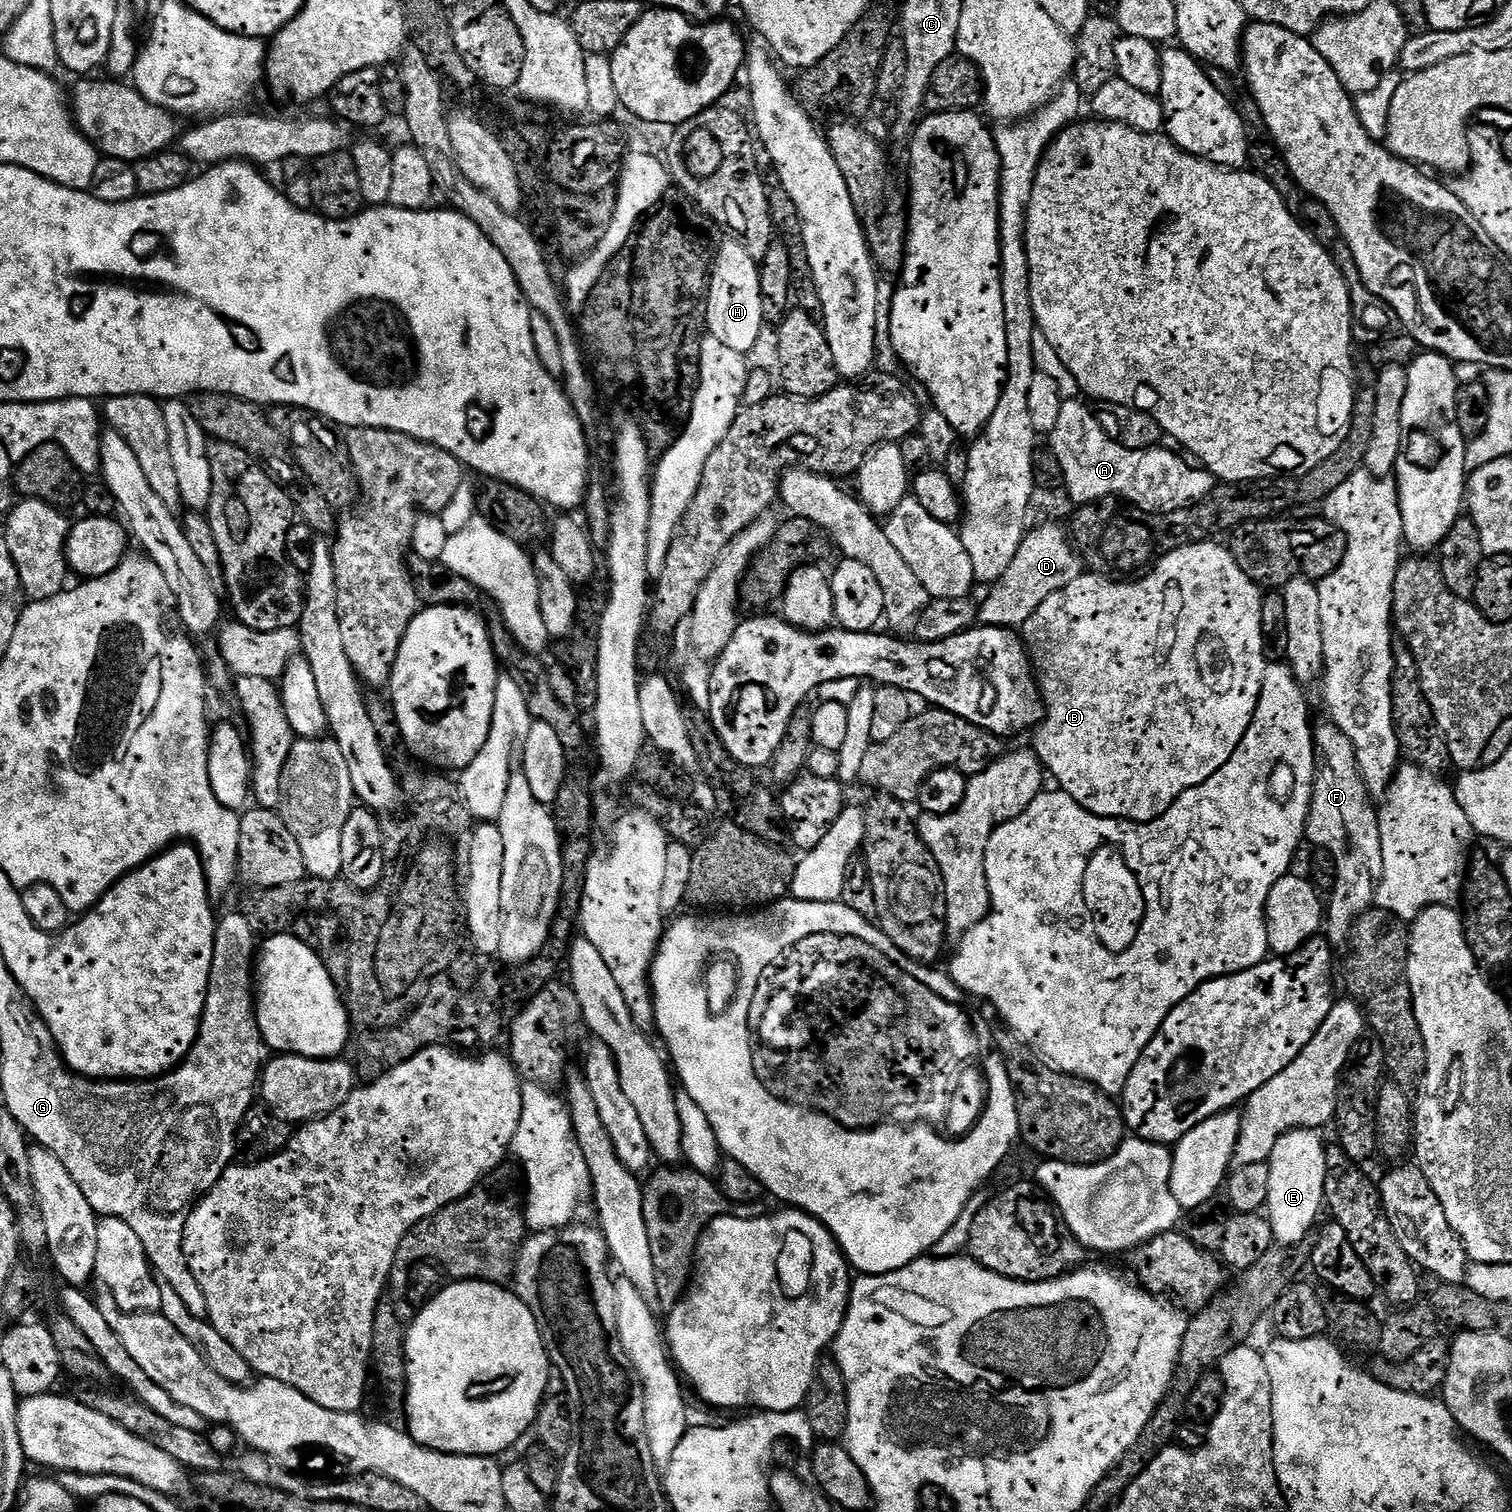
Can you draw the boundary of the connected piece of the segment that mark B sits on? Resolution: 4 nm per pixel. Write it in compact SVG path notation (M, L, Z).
M1220 542L1191 544L1165 551L1155 561L1151 571L1127 582L1099 574L1081 574L1077 580L1070 582L1070 586L1062 586L1062 590L1050 594L1050 598L1046 598L1046 602L1042 602L1042 606L1038 606L1038 610L1034 610L1034 614L1030 614L1030 618L1022 626L1022 639L1045 706L1044 720L1034 732L1034 751L1047 775L1051 779L1053 776L1060 783L1057 784L1059 791L1070 794L1074 802L1096 816L1148 824L1166 814L1166 810L1170 810L1172 803L1186 790L1218 774L1218 770L1222 770L1222 766L1230 762L1234 750L1238 750L1260 701L1266 667L1262 642L1263 601L1260 585L1255 584L1244 573L1242 566L1234 562L1231 552Z

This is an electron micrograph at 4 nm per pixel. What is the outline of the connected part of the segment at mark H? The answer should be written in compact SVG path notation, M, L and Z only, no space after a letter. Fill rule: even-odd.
M725 239L714 256L712 274L708 282L707 331L718 342L747 354L758 340L759 332L766 327L762 314L760 264L746 254L737 240Z

